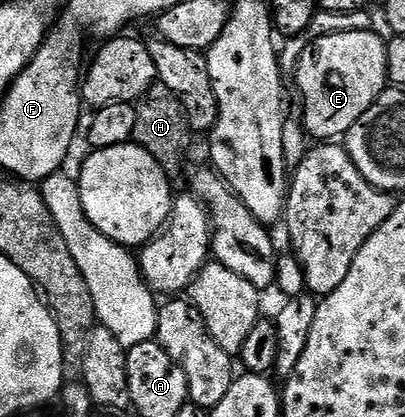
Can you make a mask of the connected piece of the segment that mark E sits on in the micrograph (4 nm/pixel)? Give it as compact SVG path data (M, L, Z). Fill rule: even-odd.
M377 30L359 31L359 32L337 32L331 33L329 36L319 38L312 47L303 50L302 56L298 58L297 68L295 71L295 79L297 78L297 88L301 91L301 99L299 104L303 109L303 121L305 120L305 128L314 136L317 142L333 142L338 138L344 137L345 133L351 130L351 126L355 126L355 122L359 122L359 118L363 118L363 114L367 114L367 110L379 98L379 94L385 91L389 84L389 71L387 70L387 40L381 37Z

